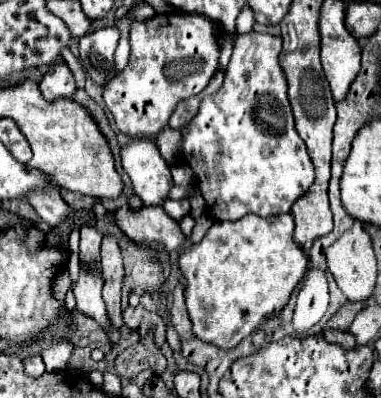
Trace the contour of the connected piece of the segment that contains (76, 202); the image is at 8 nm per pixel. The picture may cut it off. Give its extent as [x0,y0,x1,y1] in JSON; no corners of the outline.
[62,190,98,210]

